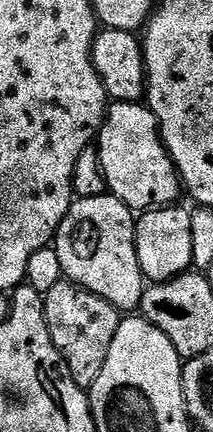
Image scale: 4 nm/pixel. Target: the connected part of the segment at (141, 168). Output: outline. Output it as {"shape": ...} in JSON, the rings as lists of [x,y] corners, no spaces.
{"shape":[[[113,101],[108,106],[101,132],[97,135],[95,148],[101,160],[101,170],[105,176],[108,192],[119,198],[128,209],[144,211],[161,209],[164,205],[178,204],[177,196],[183,193],[181,176],[177,174],[171,155],[161,142],[161,134],[155,115],[144,104],[136,101]]]}

